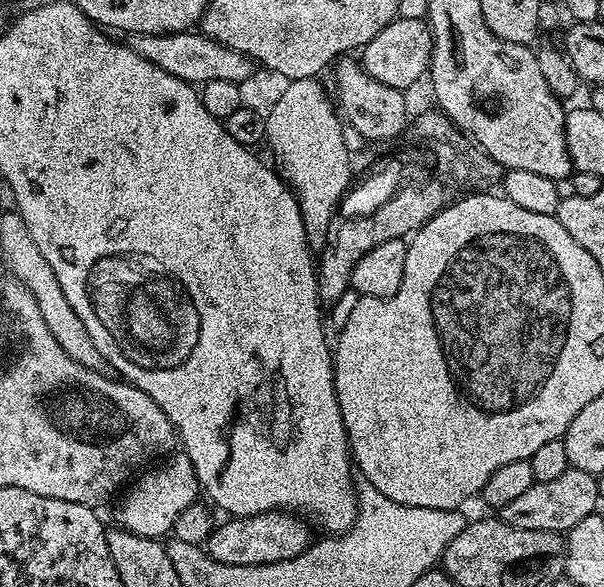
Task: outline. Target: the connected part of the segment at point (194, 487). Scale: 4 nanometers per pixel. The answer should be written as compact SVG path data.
M175 451L155 466L146 468L139 476L134 478L136 481L131 487L129 485L124 490L116 522L129 532L145 538L164 538L164 534L174 528L181 513L196 504L197 495L201 493L201 483L197 479L192 460L185 451Z

